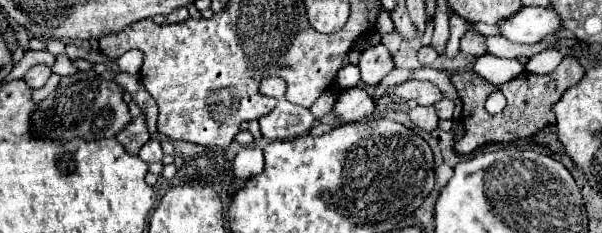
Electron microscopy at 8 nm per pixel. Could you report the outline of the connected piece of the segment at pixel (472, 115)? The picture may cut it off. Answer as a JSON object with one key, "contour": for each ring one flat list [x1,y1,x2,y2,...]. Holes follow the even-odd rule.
{"contour":[[565,56,561,60,561,64,547,76,525,72,523,76,499,86,507,98,507,108,501,114,489,114,485,110,485,100,495,90,495,86,489,84,479,74,475,74,473,70,453,74,451,84,455,86,457,94,463,98,463,126,465,126,465,136,459,142,455,142,455,150,459,154,471,154,475,148,479,148,483,144,511,142,511,138,517,138,517,136,527,138,527,136,533,136,539,130,543,130,547,124,555,124,555,114,551,110,553,104,563,96,563,92,567,88,577,84,583,76,585,76,583,66,571,56],[547,82,555,82,555,90,549,90]]}

